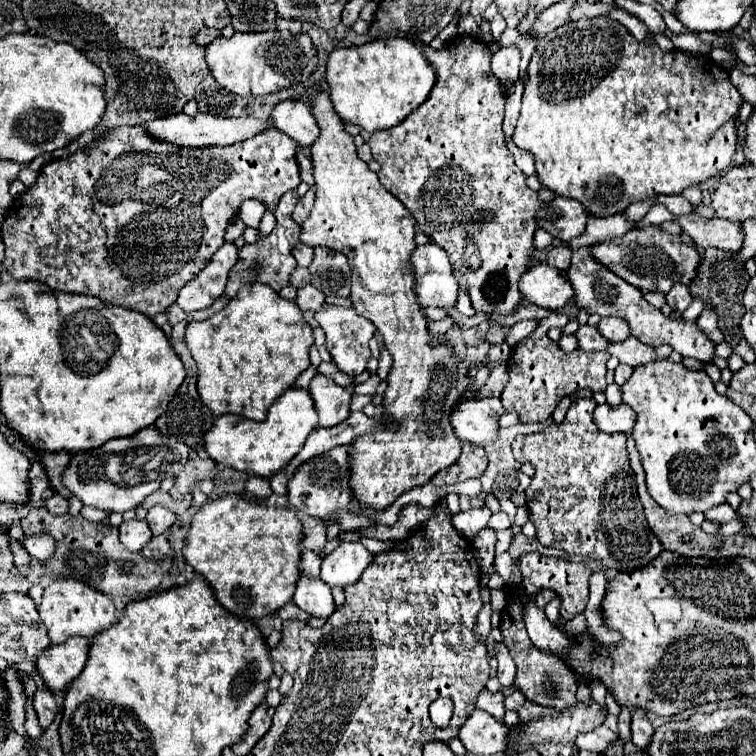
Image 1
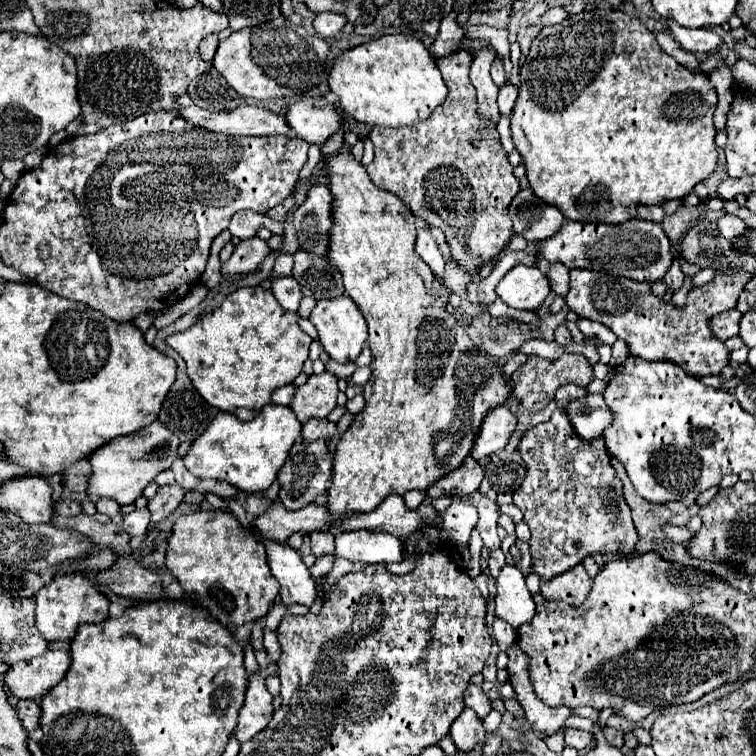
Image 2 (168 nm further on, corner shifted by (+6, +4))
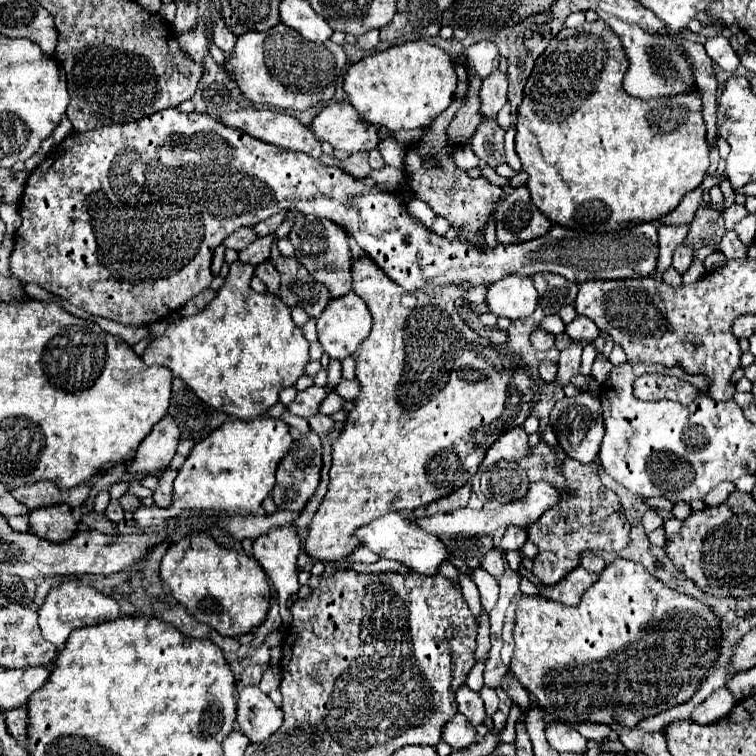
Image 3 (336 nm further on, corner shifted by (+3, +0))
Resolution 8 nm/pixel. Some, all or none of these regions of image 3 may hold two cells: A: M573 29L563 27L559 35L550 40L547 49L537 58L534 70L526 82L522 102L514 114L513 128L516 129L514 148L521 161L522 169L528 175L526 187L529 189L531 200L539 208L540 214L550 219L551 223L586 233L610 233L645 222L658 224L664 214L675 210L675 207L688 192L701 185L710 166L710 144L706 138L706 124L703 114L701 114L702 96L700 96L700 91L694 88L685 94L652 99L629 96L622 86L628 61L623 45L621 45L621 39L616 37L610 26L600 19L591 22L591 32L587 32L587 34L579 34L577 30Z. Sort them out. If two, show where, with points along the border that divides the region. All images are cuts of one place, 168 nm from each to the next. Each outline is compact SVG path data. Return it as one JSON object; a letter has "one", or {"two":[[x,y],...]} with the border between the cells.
{"A":"one"}

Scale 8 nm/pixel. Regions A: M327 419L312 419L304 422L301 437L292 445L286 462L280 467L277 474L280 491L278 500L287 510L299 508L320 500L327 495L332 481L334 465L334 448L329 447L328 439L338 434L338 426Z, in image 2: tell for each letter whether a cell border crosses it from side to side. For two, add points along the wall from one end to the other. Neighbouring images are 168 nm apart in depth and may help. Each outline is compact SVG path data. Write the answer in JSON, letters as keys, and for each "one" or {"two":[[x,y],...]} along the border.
{"A":{"two":[[300,438],[305,442],[319,438],[327,441]]}}

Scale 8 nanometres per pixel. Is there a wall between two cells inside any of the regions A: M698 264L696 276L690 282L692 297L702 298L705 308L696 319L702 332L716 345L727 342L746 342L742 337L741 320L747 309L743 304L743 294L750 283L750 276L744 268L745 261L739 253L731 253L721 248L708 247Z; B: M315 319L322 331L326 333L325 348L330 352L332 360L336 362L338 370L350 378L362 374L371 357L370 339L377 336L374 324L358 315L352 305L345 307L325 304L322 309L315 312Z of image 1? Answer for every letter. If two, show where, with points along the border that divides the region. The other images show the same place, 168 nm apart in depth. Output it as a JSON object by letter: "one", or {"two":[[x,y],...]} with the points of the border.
{"A":{"two":[[705,306],[710,307],[717,315],[717,324],[725,340]]},"B":"one"}

